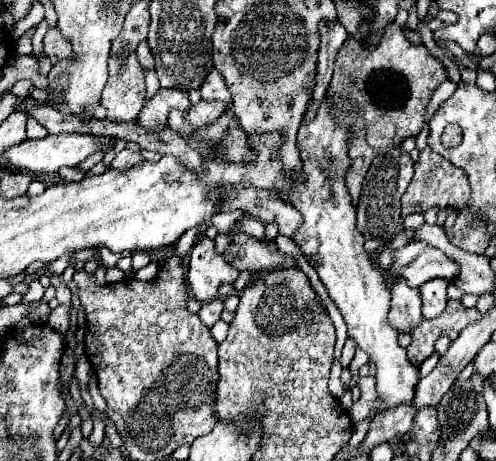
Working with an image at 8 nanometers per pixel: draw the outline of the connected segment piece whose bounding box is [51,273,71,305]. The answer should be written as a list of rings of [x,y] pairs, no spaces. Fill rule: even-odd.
[[[51,273],[51,283],[53,283],[53,287],[57,289],[57,301],[59,301],[61,305],[71,303],[71,291],[69,291],[69,289],[65,287],[65,283],[61,281],[61,275]]]

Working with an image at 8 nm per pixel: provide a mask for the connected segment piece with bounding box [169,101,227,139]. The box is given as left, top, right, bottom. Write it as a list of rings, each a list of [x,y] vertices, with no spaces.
[[[201,101],[197,105],[191,105],[189,115],[183,119],[181,111],[169,113],[169,127],[177,131],[181,137],[191,139],[193,131],[203,129],[207,125],[213,125],[223,113],[227,111],[227,103],[221,101]]]

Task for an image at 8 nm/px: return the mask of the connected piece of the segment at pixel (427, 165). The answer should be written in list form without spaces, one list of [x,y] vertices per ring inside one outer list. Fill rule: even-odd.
[[[425,147],[419,155],[419,161],[415,163],[415,175],[413,181],[409,183],[403,199],[401,199],[401,215],[407,213],[423,213],[431,207],[445,209],[449,203],[457,209],[465,205],[465,199],[469,199],[469,181],[465,171],[453,167],[447,159],[431,151],[431,147]]]

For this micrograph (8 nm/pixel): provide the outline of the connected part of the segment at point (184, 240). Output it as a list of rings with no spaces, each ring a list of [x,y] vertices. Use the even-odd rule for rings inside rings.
[[[197,227],[186,231],[176,242],[175,250],[178,256],[184,256],[193,247],[196,240],[196,235],[200,233]]]

